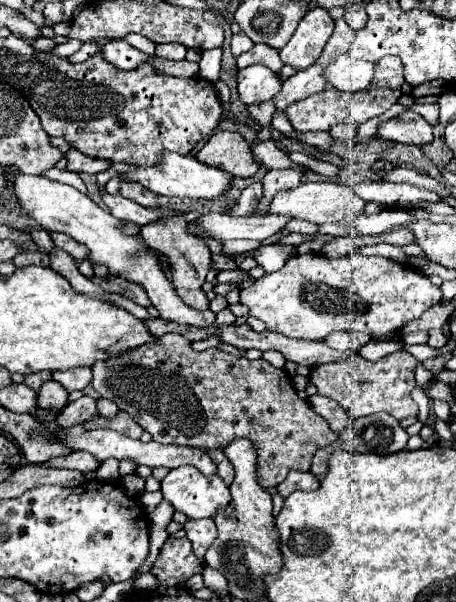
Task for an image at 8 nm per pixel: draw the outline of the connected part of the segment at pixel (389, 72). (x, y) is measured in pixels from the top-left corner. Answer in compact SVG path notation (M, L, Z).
M382 57L380 61L376 61L376 77L372 79L370 87L366 91L358 91L358 93L342 93L338 89L324 89L320 93L310 95L304 101L298 101L296 105L288 107L288 119L292 123L292 127L296 131L328 131L334 123L352 123L352 125L360 125L372 117L382 115L384 111L388 111L400 93L400 85L404 83L404 73L402 73L402 65L398 57Z

